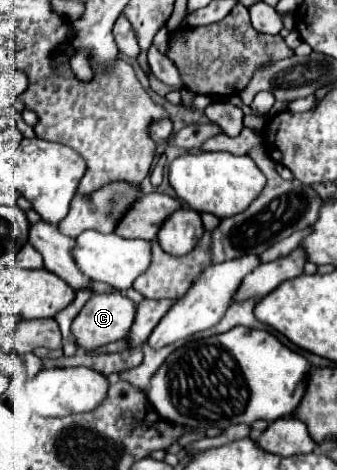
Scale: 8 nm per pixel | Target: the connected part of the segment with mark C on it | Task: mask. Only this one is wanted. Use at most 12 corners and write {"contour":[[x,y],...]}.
{"contour":[[93,294],[71,324],[83,352],[129,334],[137,304]]}

